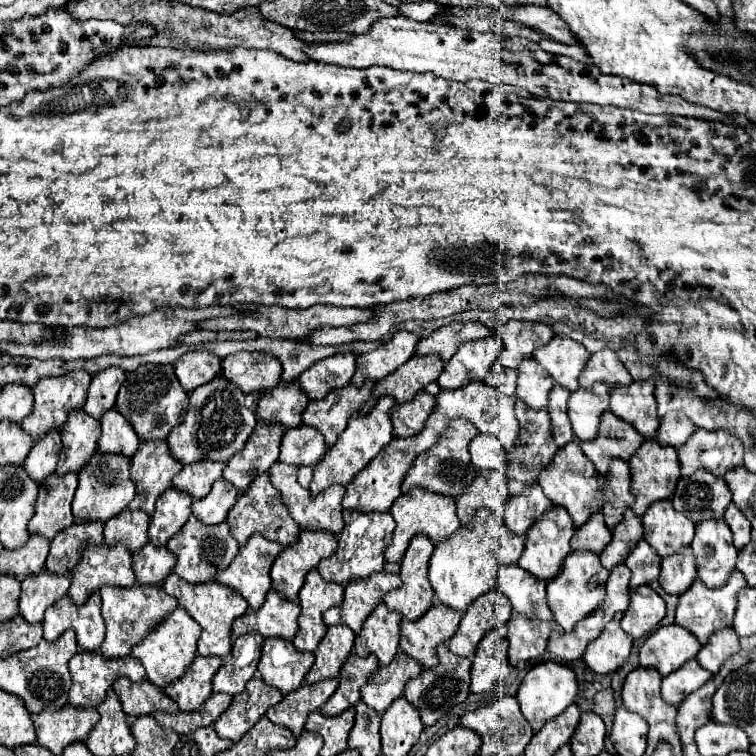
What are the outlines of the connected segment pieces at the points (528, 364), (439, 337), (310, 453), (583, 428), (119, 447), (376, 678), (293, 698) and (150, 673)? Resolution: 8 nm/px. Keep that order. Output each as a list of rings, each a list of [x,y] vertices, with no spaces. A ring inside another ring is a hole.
[[[532,357],[520,361],[516,397],[520,397],[530,409],[544,409],[552,387],[554,387],[552,377],[538,371],[538,361],[534,361]]]
[[[468,321],[468,323],[456,323],[456,325],[444,325],[430,333],[428,337],[420,339],[416,347],[416,355],[428,355],[428,353],[438,353],[442,361],[446,363],[454,351],[458,349],[460,343],[472,341],[472,339],[482,339],[488,337],[490,329],[486,325],[480,325],[478,321]]]
[[[300,425],[296,429],[286,429],[280,447],[280,461],[290,465],[310,465],[314,467],[326,453],[324,435],[318,429]]]
[[[594,385],[592,389],[578,389],[568,399],[568,417],[578,441],[596,437],[600,415],[610,405],[610,387]]]
[[[110,409],[102,417],[102,437],[98,441],[98,449],[102,453],[124,453],[126,457],[132,457],[136,453],[136,447],[140,445],[140,439],[136,437],[136,431],[122,413],[116,413],[116,409]]]
[[[400,651],[386,667],[378,667],[368,683],[362,685],[360,697],[370,709],[384,713],[392,705],[392,701],[402,695],[408,679],[416,677],[420,671],[422,665]]]
[[[330,677],[316,685],[300,685],[300,689],[294,689],[292,693],[284,695],[284,699],[266,711],[266,717],[272,723],[288,727],[296,737],[304,731],[304,723],[310,711],[320,709],[336,691],[338,679]]]
[[[180,605],[160,623],[162,625],[156,625],[156,629],[152,633],[148,633],[144,637],[144,641],[140,641],[140,645],[132,647],[132,657],[136,657],[144,665],[146,677],[154,685],[164,689],[166,685],[170,685],[172,681],[182,677],[184,669],[188,669],[190,663],[194,661],[196,643],[200,637],[200,625],[184,609],[180,609]]]

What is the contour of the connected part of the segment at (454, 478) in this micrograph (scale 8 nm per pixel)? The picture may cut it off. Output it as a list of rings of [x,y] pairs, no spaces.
[[[458,417],[436,441],[436,445],[432,445],[430,449],[426,449],[422,455],[418,455],[412,463],[412,467],[408,469],[404,481],[402,481],[402,493],[408,493],[414,487],[424,487],[428,491],[434,493],[442,493],[442,495],[450,495],[450,497],[458,497],[476,477],[476,467],[472,467],[470,463],[470,453],[468,453],[468,445],[470,441],[478,435],[478,429],[472,427],[472,421],[464,421],[462,417]]]

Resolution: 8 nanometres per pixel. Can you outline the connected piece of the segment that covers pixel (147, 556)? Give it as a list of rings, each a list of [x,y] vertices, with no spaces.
[[[146,543],[132,553],[132,569],[140,585],[160,585],[174,569],[176,557],[166,547]]]

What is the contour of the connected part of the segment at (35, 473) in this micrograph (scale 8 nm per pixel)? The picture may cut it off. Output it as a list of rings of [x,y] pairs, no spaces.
[[[52,429],[52,433],[48,433],[48,437],[42,437],[30,449],[30,453],[28,453],[26,461],[24,461],[26,473],[34,481],[42,483],[48,475],[52,475],[56,471],[56,463],[58,463],[60,449],[62,449],[60,431],[58,429]]]

